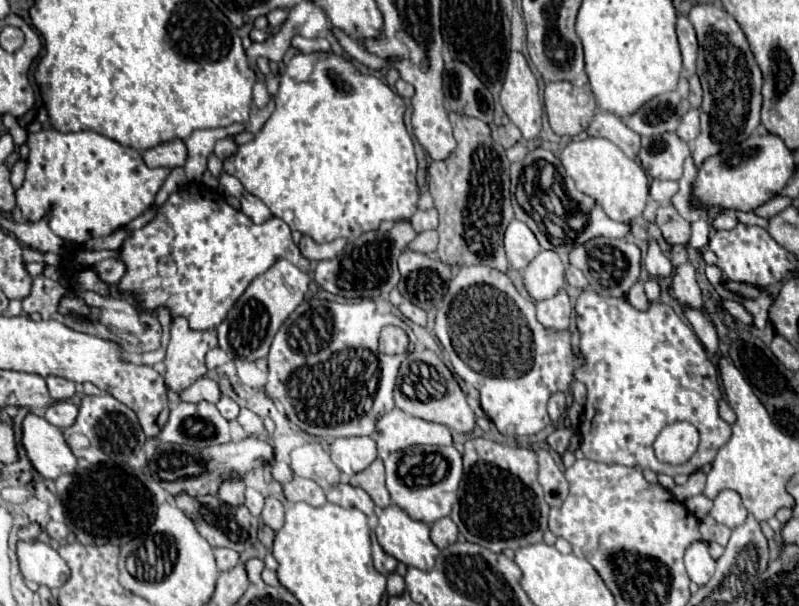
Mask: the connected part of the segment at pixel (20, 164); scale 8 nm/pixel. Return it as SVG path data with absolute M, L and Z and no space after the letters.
M20 159L10 171L10 180L15 189L18 189L25 177L26 162Z

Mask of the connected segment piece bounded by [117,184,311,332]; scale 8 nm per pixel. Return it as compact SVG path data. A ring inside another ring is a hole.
M187 184L175 190L169 196L169 200L157 210L153 220L149 220L141 230L131 232L123 240L117 258L125 264L125 274L119 280L117 288L121 294L135 296L137 310L167 308L171 312L171 318L183 316L187 318L189 328L199 332L211 330L217 324L221 324L221 320L227 316L229 308L233 308L237 298L245 292L249 282L255 276L267 272L279 258L291 260L303 272L307 272L311 266L309 260L301 256L299 248L291 240L291 230L283 220L273 216L269 222L257 226L241 210L231 208L221 194L209 192L203 184ZM163 256L171 256L173 262L177 264L177 272L173 276L167 276L167 278L159 276L157 262Z

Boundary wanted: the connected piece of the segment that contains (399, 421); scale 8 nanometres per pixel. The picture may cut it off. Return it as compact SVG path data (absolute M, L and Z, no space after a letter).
M393 408L375 426L373 440L377 448L387 452L397 452L407 446L415 444L435 444L435 446L449 446L451 432L447 426L425 422L421 418L409 416L399 408Z

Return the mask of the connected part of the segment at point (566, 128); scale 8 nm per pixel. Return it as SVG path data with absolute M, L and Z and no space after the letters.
M549 82L543 96L547 118L555 134L577 136L587 130L595 112L595 98L589 86L575 88L569 82Z

